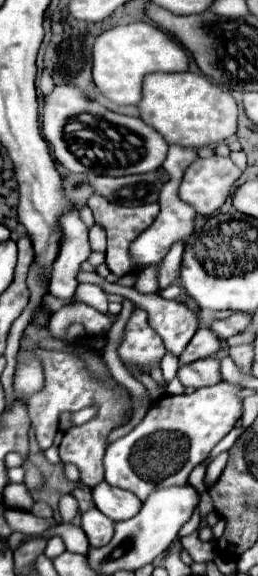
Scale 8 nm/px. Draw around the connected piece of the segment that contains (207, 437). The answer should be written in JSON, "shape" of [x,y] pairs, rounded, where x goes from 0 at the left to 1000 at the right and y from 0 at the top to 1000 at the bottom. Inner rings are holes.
{"shape":[[[841,665],[826,672],[764,675],[756,682],[725,686],[640,686],[562,720],[562,727],[516,741],[508,752],[453,762],[415,776],[407,786],[407,835],[438,845],[508,852],[547,870],[562,870],[601,849],[640,849],[671,842],[725,842],[725,828],[748,818],[756,807],[771,807],[787,797],[810,793],[818,780],[911,741],[911,734],[934,724],[934,693],[919,689],[919,679],[934,672],[903,665]]]}

